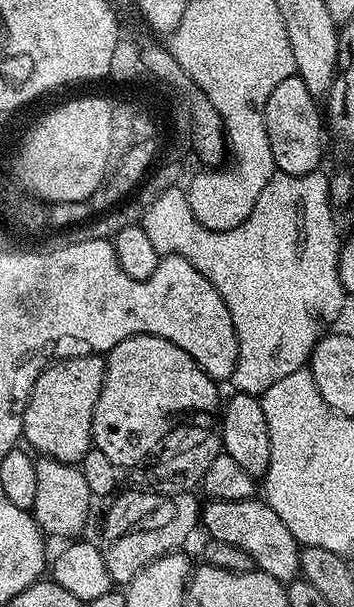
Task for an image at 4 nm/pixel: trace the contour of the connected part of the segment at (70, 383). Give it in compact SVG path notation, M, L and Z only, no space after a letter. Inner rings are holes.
M88 354L82 358L66 358L45 367L37 377L23 416L24 441L38 455L60 462L79 464L93 445L93 409L105 379L105 358Z

